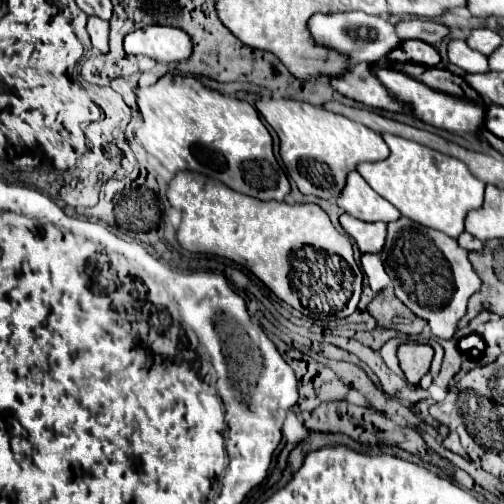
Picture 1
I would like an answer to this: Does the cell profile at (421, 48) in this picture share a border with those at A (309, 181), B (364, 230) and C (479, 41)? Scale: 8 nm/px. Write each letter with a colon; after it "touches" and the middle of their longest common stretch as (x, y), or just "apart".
A: apart
B: apart
C: apart

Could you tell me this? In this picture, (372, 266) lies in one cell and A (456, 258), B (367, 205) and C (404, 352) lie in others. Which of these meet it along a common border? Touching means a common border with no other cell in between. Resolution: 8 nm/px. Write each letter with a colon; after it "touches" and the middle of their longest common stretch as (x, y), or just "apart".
A: touches (383, 268)
B: apart
C: apart

